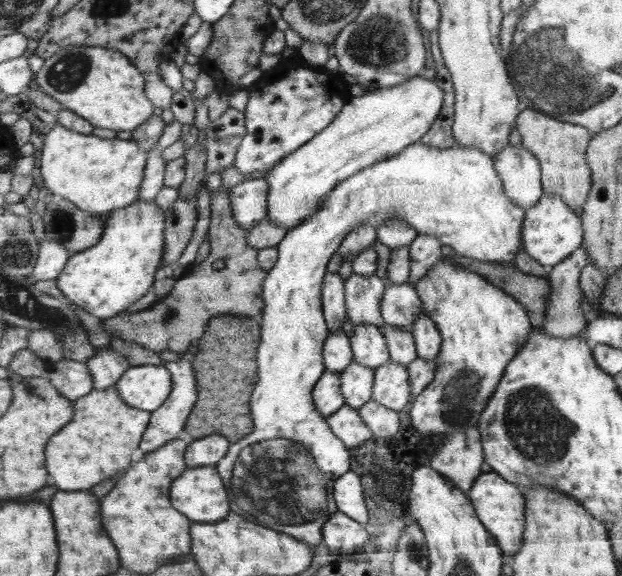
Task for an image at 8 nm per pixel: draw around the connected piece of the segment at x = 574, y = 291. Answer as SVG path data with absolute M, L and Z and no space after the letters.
M580 247L566 260L548 270L547 278L551 281L551 300L542 324L543 330L548 334L560 338L583 335L584 329L588 326L589 314L583 309L583 292L580 290L579 280L583 269L590 264L591 255L588 254L586 247Z

